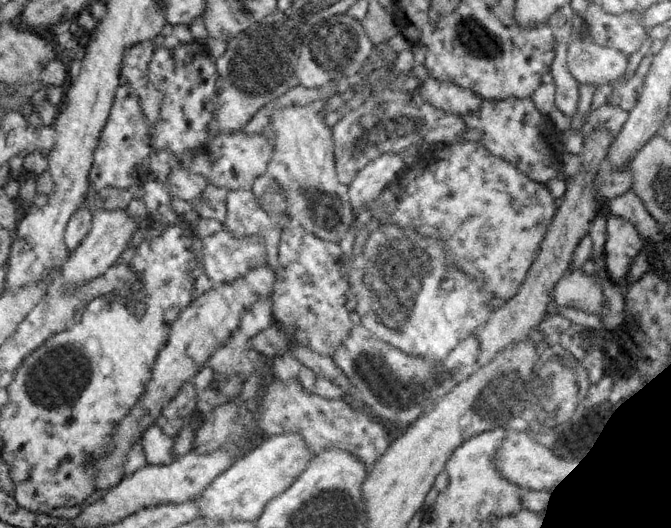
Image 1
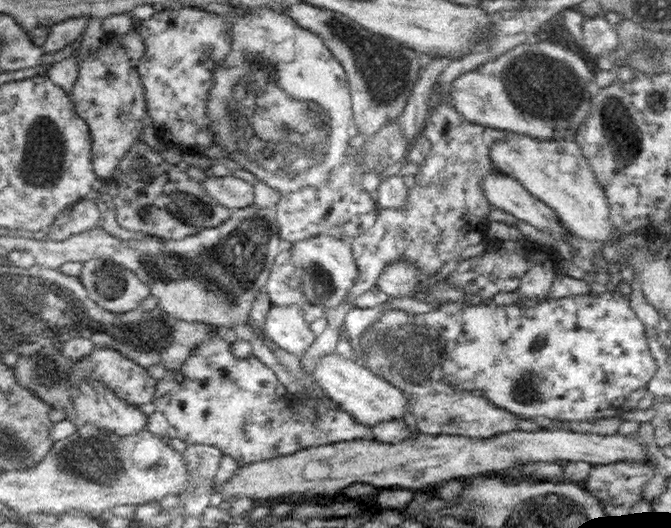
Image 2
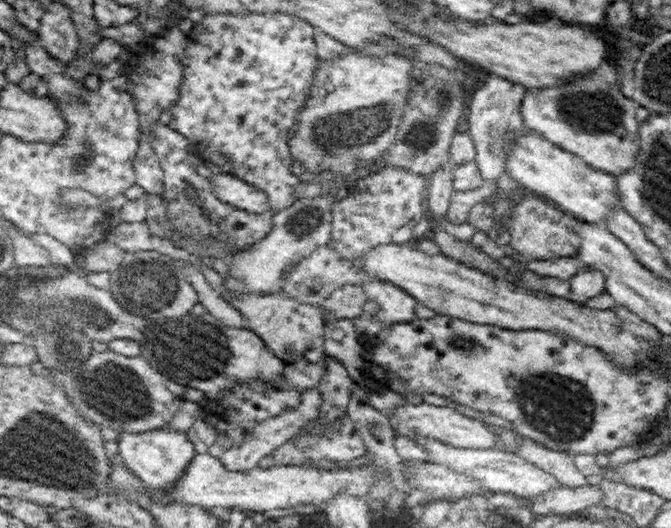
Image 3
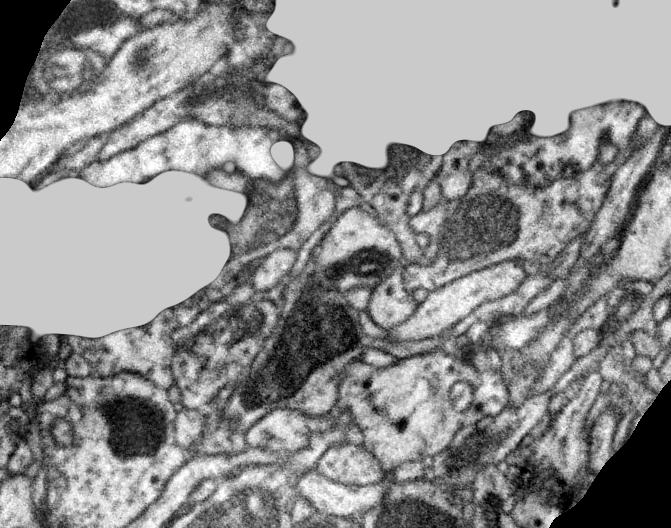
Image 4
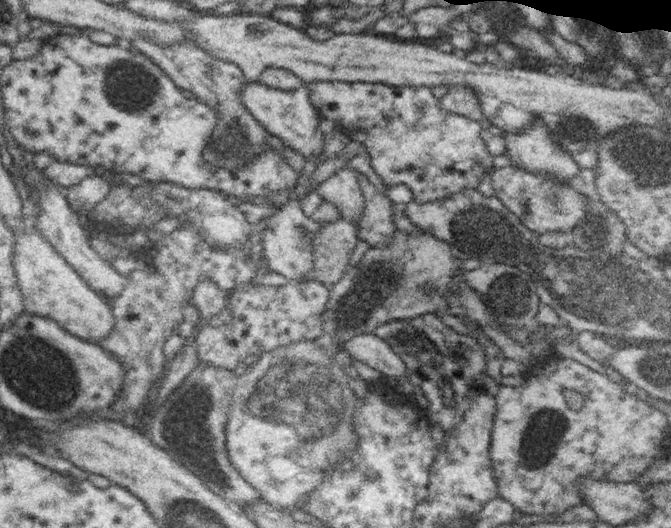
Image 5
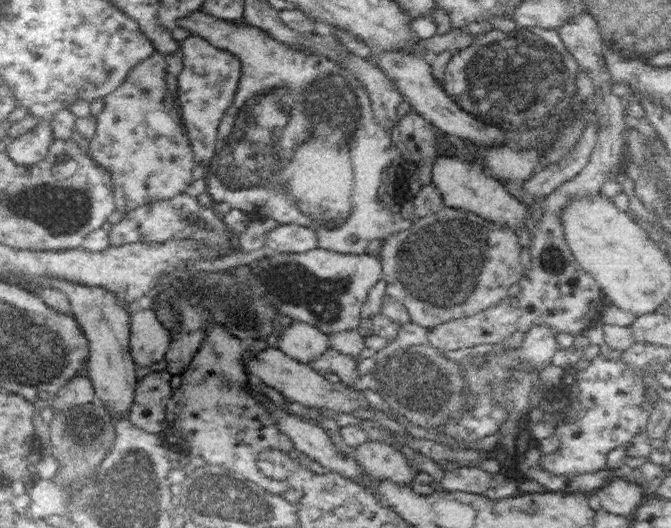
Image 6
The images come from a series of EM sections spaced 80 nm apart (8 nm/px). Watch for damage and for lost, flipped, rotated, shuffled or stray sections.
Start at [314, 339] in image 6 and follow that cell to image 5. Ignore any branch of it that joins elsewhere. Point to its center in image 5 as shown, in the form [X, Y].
[342, 188]

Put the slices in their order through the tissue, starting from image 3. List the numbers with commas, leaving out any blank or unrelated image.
3, 1, 5, 2, 4, 6

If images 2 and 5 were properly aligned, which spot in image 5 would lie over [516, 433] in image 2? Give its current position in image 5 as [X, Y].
[155, 45]

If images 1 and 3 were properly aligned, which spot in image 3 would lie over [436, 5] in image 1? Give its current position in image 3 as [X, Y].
[66, 208]

